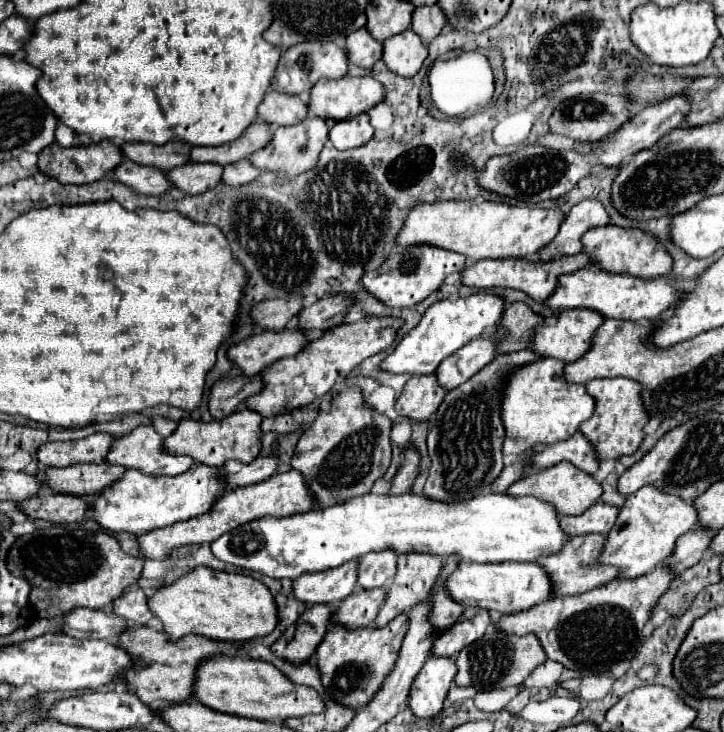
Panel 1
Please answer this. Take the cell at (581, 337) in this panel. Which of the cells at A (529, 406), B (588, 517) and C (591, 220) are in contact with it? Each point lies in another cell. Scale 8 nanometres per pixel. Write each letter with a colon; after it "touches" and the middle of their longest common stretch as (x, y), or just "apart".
A: touches (556, 357)
B: apart
C: apart

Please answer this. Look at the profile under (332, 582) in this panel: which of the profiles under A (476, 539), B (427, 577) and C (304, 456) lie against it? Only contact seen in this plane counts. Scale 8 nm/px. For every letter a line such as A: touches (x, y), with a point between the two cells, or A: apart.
A: touches (325, 569)
B: apart
C: apart

